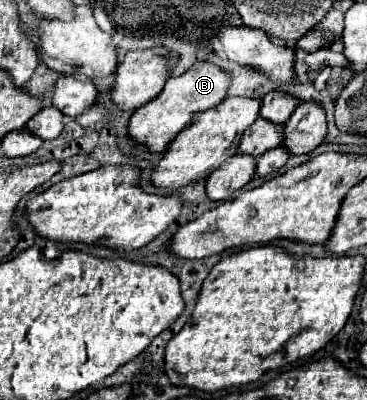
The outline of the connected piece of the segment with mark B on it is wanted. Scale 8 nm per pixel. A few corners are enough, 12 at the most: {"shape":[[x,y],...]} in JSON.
{"shape":[[196,62],[128,124],[162,152],[192,114],[226,98],[230,72]]}

